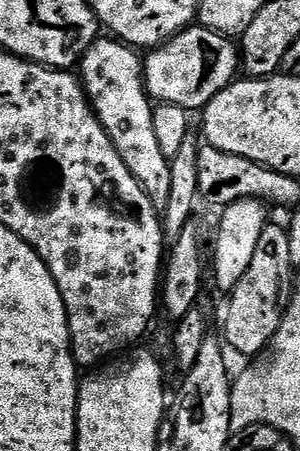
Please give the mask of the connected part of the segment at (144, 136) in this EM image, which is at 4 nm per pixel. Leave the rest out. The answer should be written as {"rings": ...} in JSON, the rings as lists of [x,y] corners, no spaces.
{"rings":[[[98,39],[78,62],[78,76],[84,94],[92,102],[92,110],[102,123],[106,135],[122,155],[126,167],[138,179],[148,198],[158,211],[170,200],[170,158],[162,155],[158,138],[154,135],[153,102],[144,91],[142,57],[133,46],[119,39]]]}

